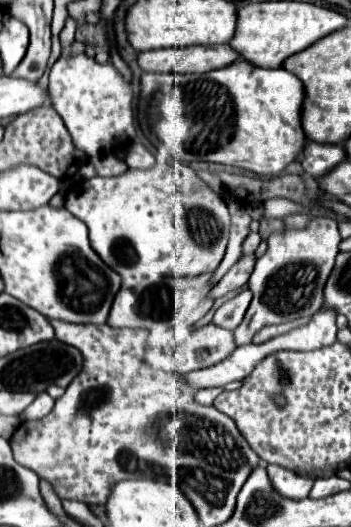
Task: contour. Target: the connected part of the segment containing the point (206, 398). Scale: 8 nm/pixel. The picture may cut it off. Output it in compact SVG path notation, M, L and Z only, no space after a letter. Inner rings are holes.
M203 388L203 390L197 390L195 400L197 400L199 404L209 406L209 404L213 404L213 400L215 400L221 392L223 392L223 388Z

